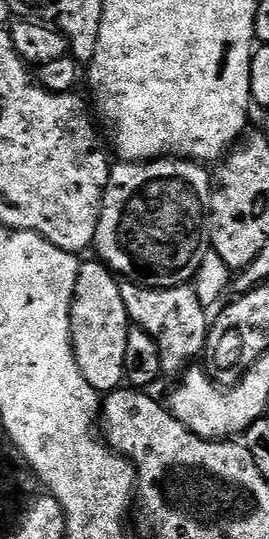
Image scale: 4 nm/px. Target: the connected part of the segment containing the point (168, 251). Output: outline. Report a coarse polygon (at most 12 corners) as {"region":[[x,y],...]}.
{"region":[[110,168],[93,250],[142,287],[184,287],[210,252],[211,172]]}

